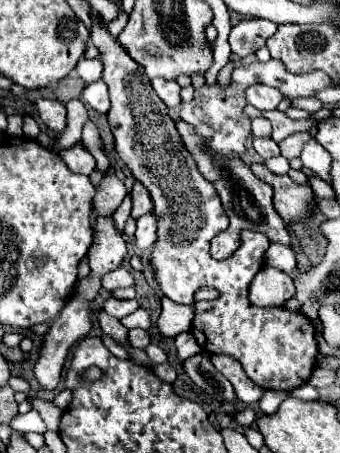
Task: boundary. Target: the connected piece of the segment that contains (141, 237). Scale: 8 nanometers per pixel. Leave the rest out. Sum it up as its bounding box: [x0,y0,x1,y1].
[134,213,156,251]

